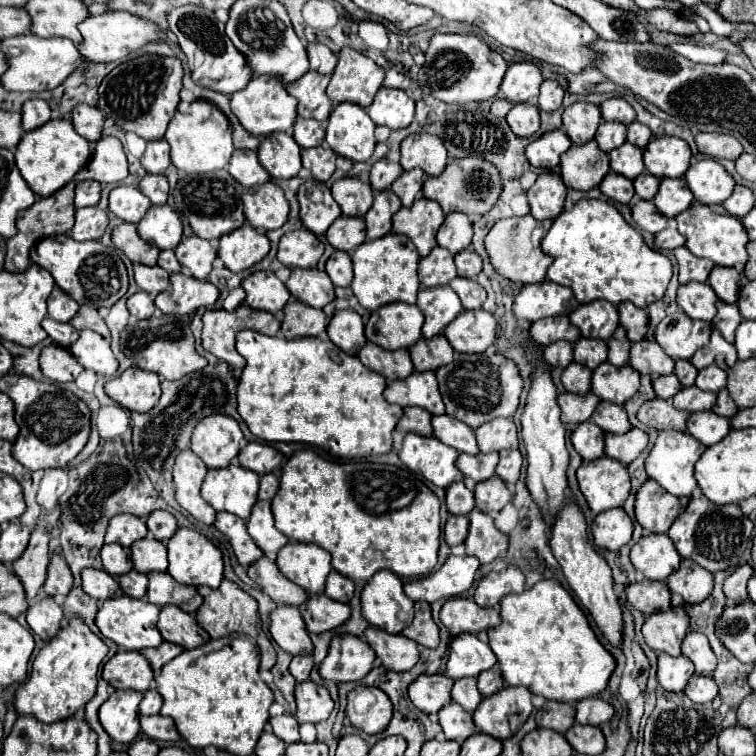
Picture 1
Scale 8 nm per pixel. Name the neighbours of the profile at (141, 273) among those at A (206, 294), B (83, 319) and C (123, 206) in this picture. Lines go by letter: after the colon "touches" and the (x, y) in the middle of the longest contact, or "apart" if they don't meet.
A: touches (167, 287)
B: apart
C: apart

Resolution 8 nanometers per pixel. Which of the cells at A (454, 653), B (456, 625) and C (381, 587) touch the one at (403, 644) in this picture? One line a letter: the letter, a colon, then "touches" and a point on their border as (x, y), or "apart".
A: apart
B: apart
C: touches (384, 630)

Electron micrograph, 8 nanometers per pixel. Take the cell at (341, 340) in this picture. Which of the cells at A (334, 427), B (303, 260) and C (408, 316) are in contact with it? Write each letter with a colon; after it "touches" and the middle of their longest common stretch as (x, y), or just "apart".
A: touches (339, 347)
B: apart
C: touches (364, 333)

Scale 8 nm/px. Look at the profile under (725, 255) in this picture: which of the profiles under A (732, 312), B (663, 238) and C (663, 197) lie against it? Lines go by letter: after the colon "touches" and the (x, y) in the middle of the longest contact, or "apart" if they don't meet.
A: apart
B: touches (681, 234)
C: touches (683, 210)

